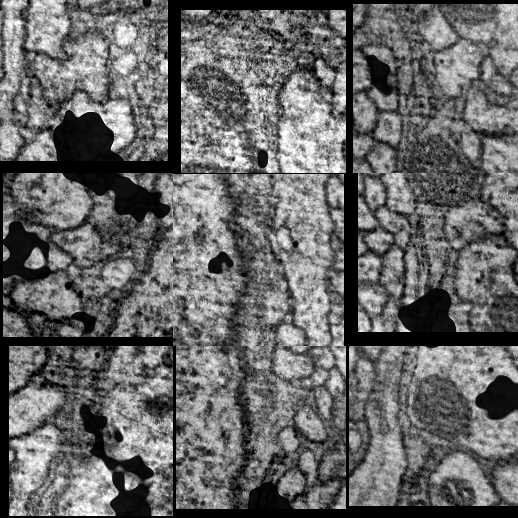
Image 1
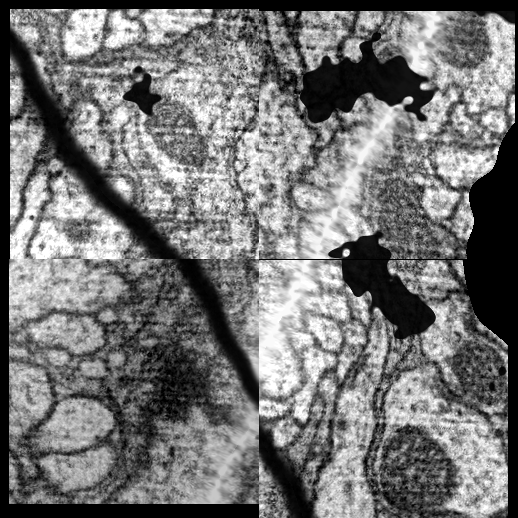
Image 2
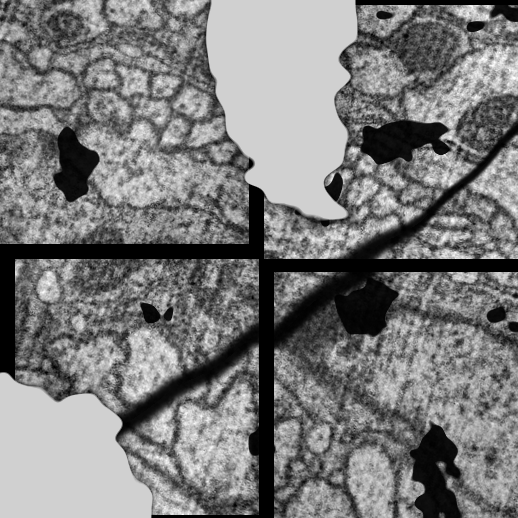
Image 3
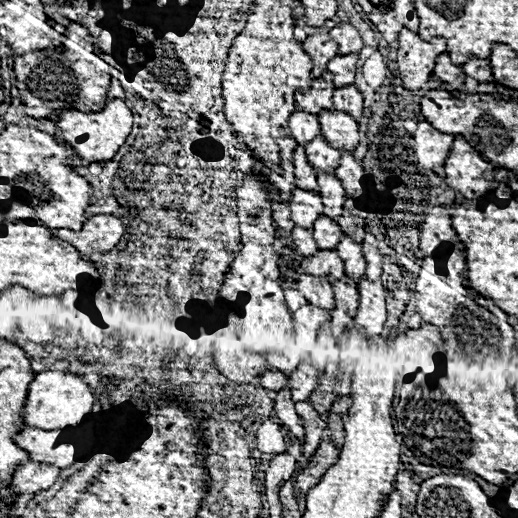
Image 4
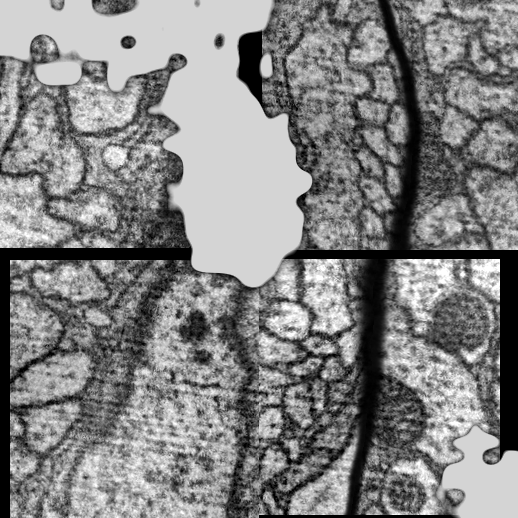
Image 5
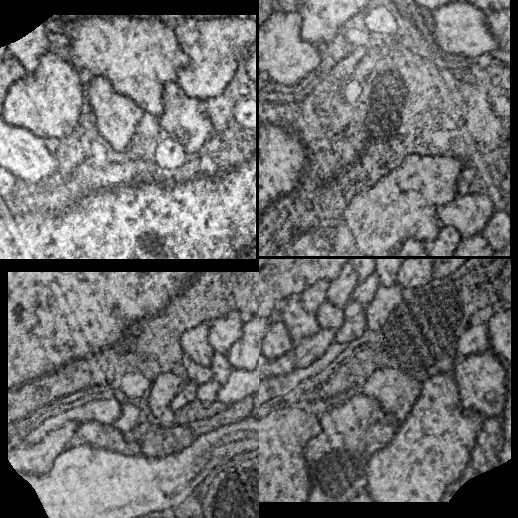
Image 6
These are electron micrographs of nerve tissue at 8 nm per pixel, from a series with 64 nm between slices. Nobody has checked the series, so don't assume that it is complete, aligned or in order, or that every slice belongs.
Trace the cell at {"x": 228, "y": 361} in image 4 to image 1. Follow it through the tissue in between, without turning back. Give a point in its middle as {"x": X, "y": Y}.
{"x": 286, "y": 364}

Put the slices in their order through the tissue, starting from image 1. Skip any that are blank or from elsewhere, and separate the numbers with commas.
1, 6, 5, 3, 2, 4

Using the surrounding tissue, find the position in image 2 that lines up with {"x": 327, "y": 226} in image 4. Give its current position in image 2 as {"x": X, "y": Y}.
{"x": 331, "y": 264}

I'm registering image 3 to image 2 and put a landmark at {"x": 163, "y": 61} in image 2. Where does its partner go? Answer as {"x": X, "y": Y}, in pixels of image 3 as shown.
{"x": 30, "y": 265}

